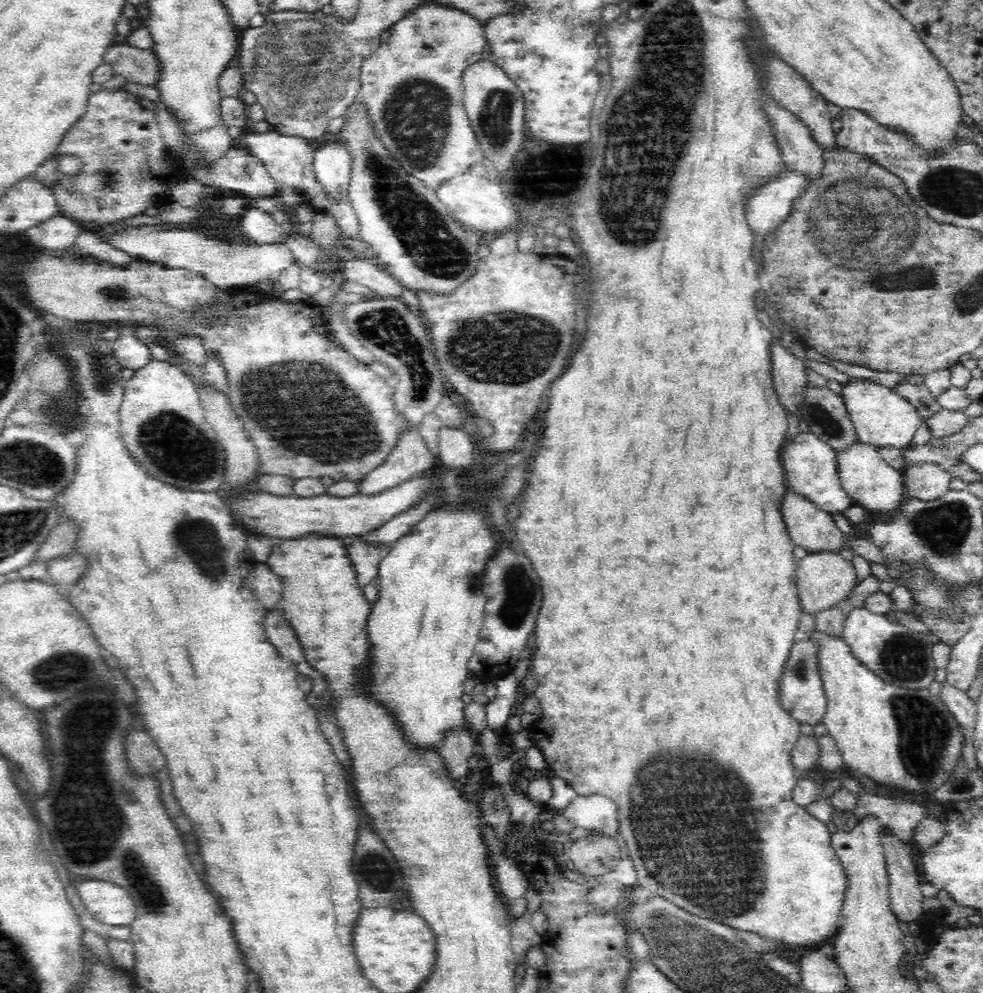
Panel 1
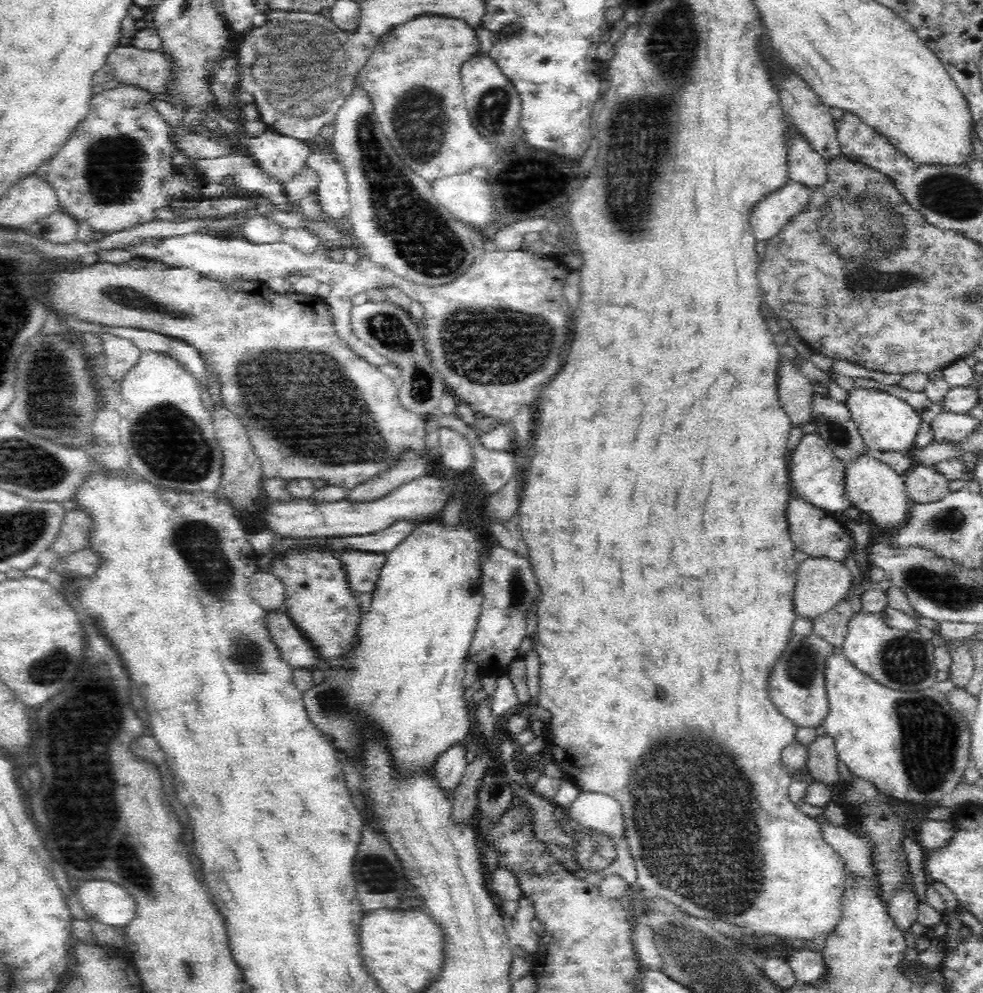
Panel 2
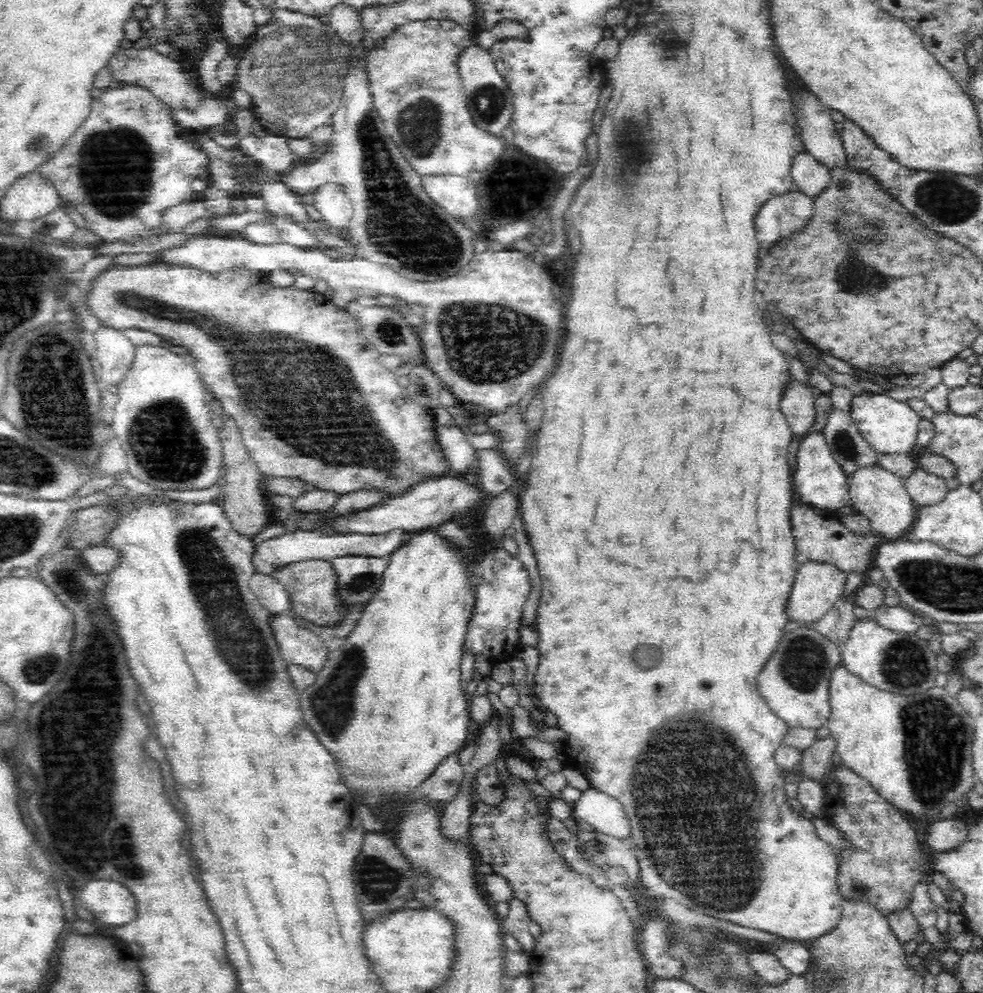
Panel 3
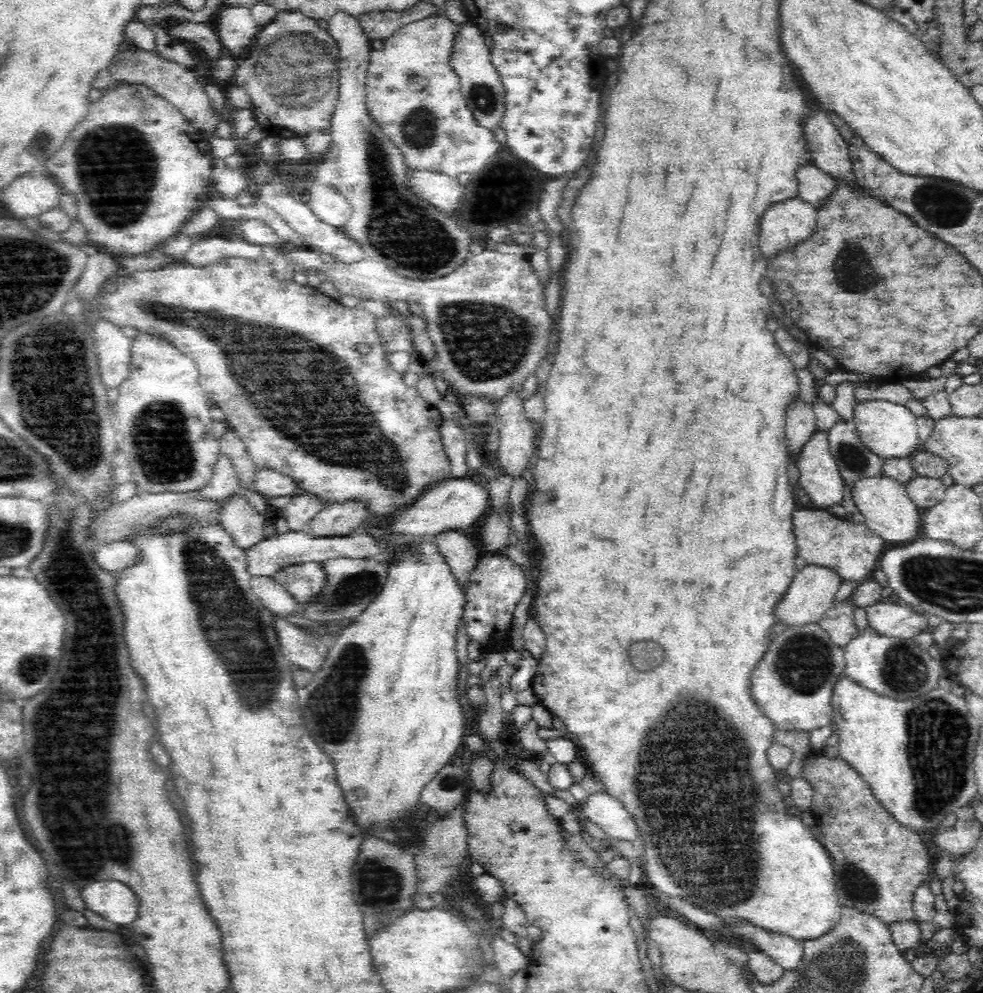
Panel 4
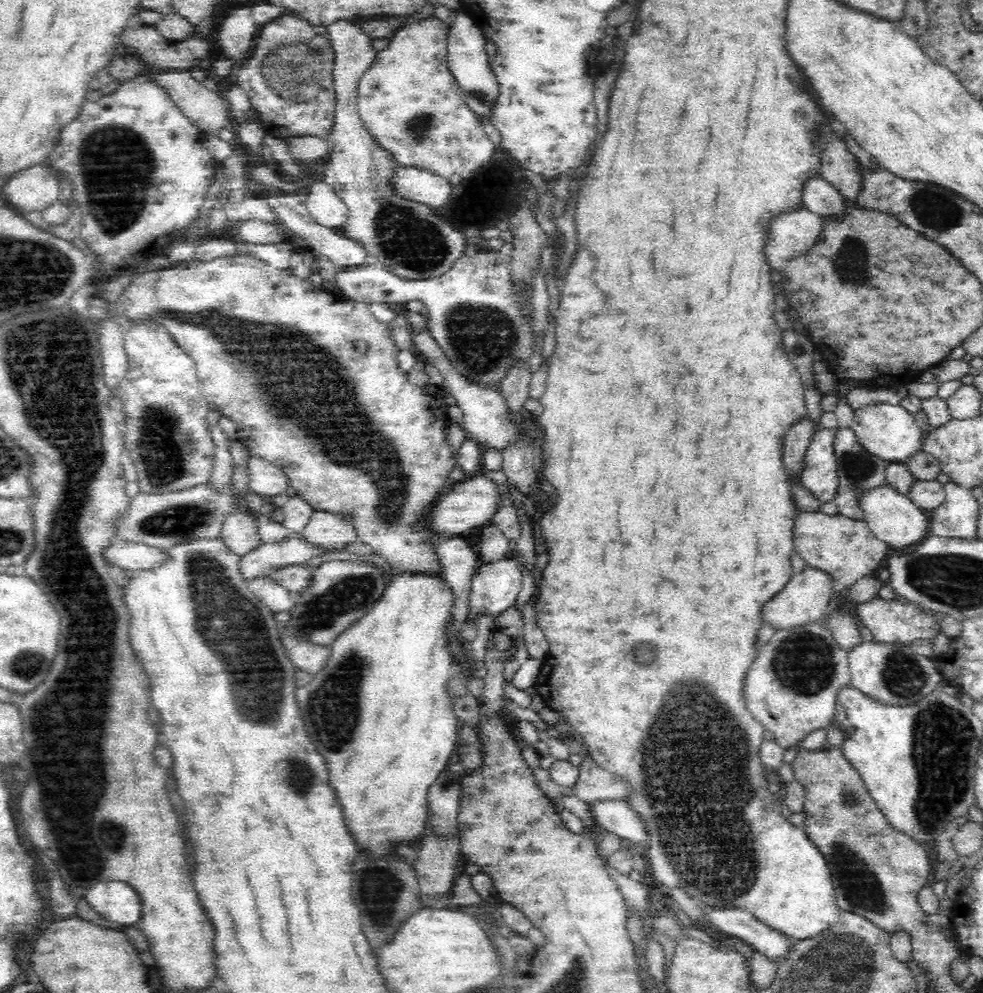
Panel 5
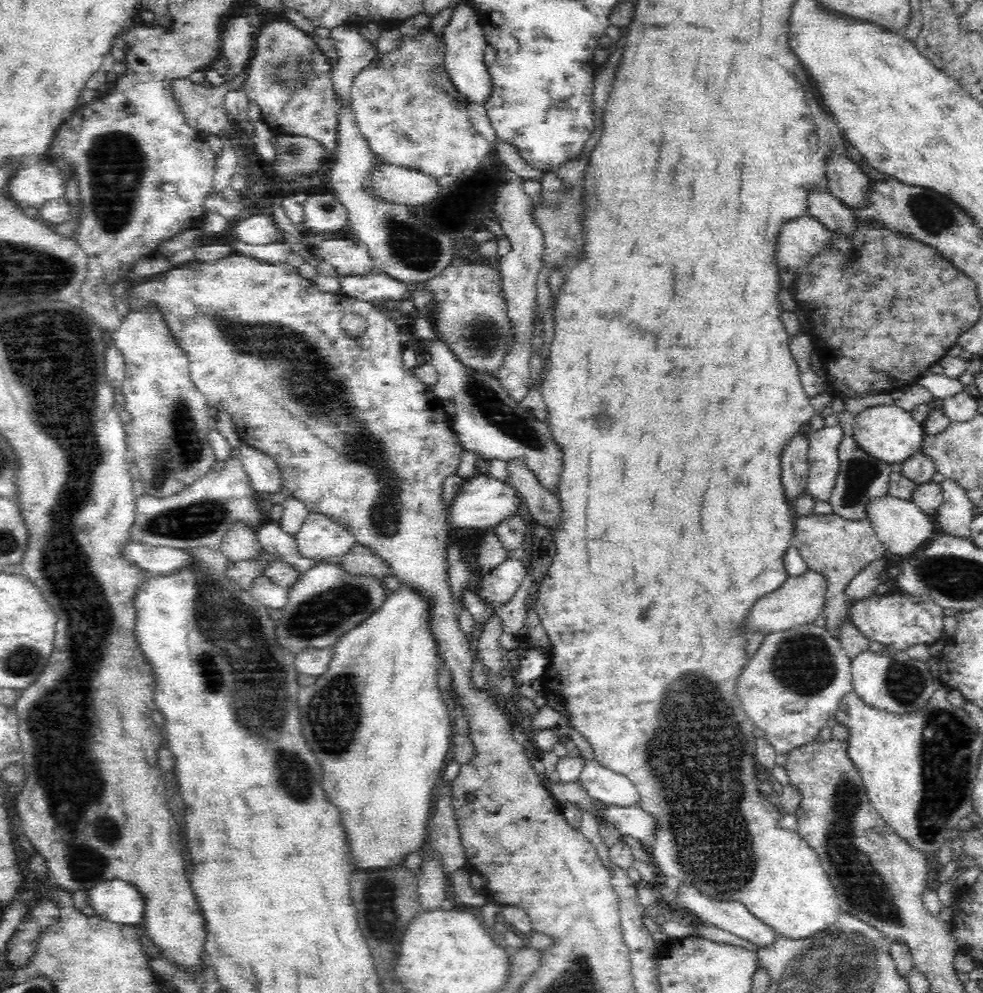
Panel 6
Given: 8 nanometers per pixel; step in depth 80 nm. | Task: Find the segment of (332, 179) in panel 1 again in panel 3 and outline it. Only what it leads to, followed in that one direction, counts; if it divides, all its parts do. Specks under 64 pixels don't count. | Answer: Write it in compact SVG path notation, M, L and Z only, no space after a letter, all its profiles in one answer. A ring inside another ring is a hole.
M328 182L314 192L313 213L333 231L345 231L353 214L353 204L341 184Z

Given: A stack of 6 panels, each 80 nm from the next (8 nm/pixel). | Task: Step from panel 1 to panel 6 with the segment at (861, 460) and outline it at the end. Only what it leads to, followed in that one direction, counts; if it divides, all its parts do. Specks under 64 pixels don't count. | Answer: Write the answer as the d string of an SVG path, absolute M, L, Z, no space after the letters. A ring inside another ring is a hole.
M886 492L884 496L869 501L866 518L870 521L874 533L887 548L887 552L898 556L912 556L916 550L924 547L937 533L935 523L930 521L919 507L914 506L912 501L906 501L892 496Z

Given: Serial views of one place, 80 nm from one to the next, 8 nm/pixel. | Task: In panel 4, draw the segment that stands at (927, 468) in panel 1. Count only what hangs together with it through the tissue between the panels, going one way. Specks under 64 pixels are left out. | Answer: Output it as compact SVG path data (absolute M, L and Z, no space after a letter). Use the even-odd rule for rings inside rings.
M916 474L912 481L905 483L905 487L916 507L926 510L944 500L947 487L942 481Z

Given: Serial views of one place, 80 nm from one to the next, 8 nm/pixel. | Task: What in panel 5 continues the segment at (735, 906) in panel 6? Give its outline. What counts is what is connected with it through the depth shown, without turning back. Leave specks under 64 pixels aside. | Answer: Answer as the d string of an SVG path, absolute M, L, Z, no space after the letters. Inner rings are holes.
M706 909L707 919L724 934L746 941L768 959L783 963L794 952L794 941L758 921L742 909Z

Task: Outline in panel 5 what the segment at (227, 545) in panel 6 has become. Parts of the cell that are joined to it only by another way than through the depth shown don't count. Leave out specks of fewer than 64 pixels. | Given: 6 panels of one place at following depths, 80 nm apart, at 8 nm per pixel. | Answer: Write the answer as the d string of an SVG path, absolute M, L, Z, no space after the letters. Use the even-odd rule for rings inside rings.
M245 508L231 511L224 520L221 534L228 548L243 557L254 547L260 546L263 540L257 520L257 516Z

